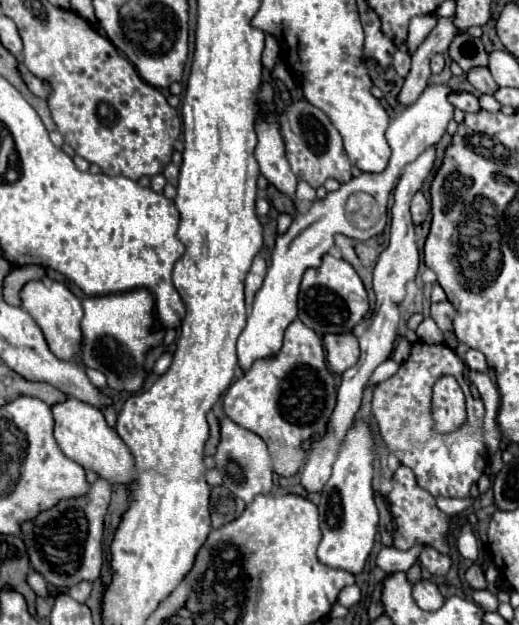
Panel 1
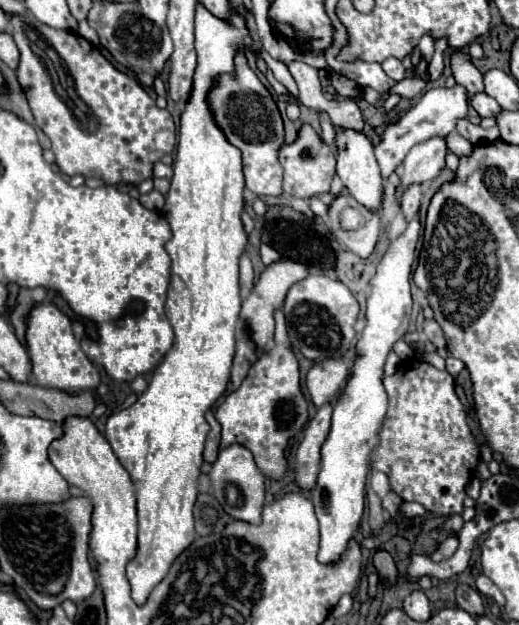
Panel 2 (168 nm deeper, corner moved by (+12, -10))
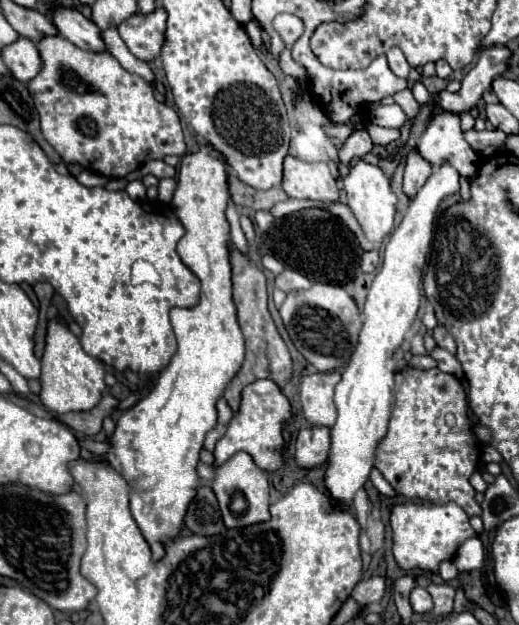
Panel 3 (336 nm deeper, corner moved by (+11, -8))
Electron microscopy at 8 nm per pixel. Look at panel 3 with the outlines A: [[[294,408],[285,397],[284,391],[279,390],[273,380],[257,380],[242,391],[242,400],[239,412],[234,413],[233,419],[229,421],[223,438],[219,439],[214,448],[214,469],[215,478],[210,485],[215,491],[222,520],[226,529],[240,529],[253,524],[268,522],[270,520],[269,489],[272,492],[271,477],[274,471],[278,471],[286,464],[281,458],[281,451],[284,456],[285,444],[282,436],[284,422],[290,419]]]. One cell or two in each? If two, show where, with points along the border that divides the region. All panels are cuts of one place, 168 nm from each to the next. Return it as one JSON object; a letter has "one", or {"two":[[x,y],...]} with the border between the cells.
{"A":{"two":[[214,467],[220,465],[231,455],[241,450],[259,467],[270,474]]}}

